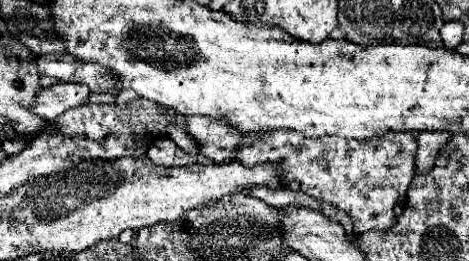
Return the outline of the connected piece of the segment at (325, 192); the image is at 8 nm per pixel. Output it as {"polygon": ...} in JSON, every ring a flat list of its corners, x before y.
{"polygon":[[272,130,267,132,241,133,239,151,234,152,235,162,243,166,255,166,265,162,279,162,283,166,283,180,299,180,301,192,329,202,341,208,353,222,353,232,363,234,367,230,389,230,397,224,393,206,399,196,405,196,413,176,415,176,415,152,417,140,411,132,387,132,385,136,357,140,339,137,337,135,321,138,307,138,295,130]]}

